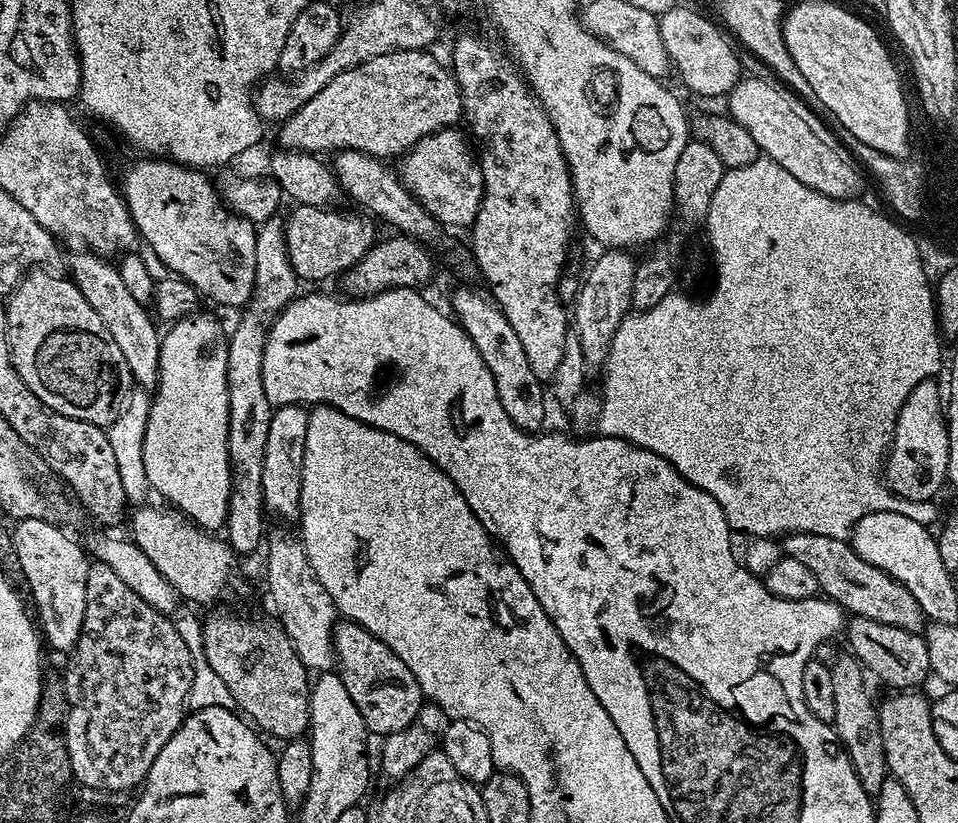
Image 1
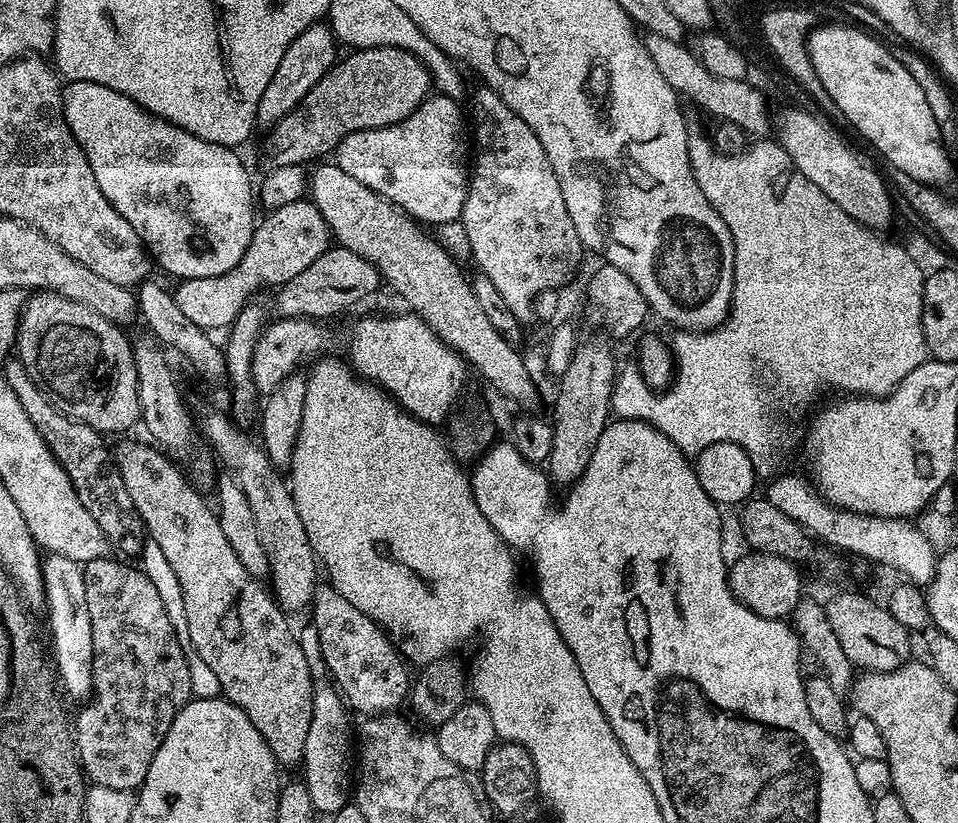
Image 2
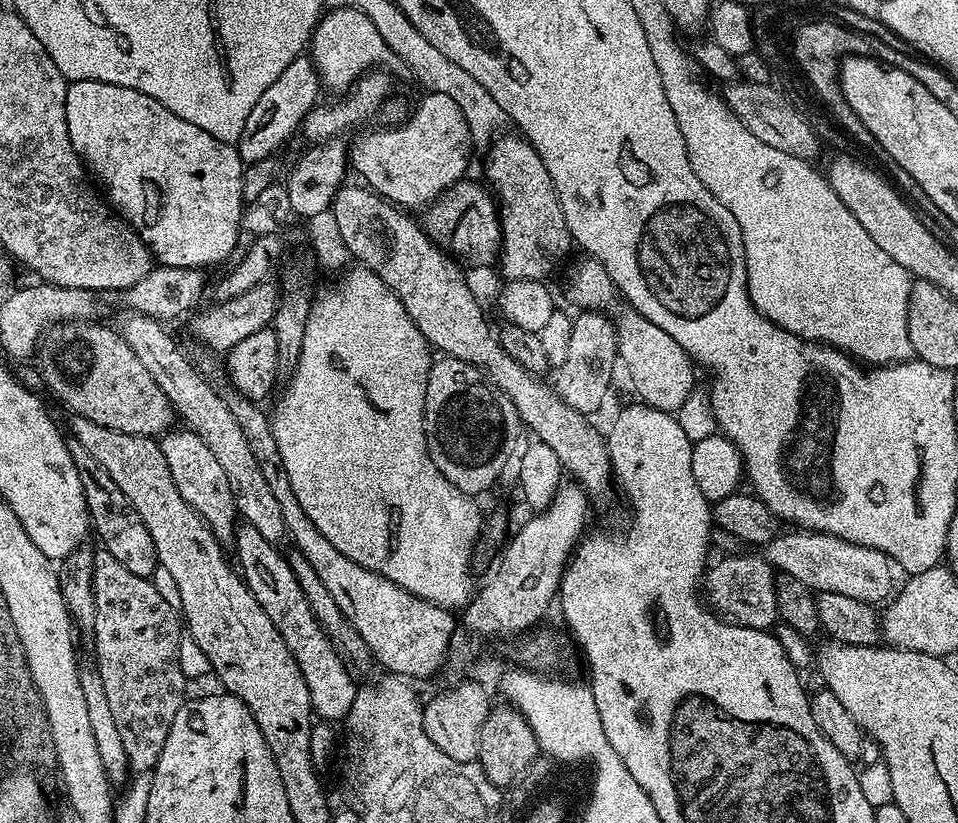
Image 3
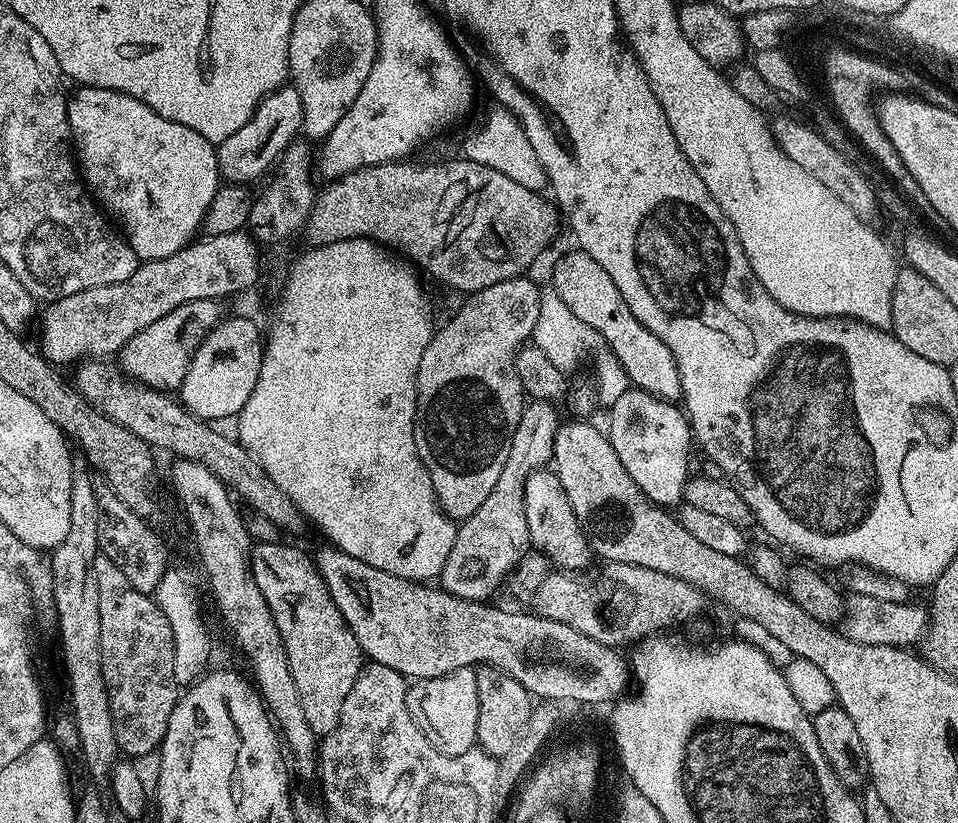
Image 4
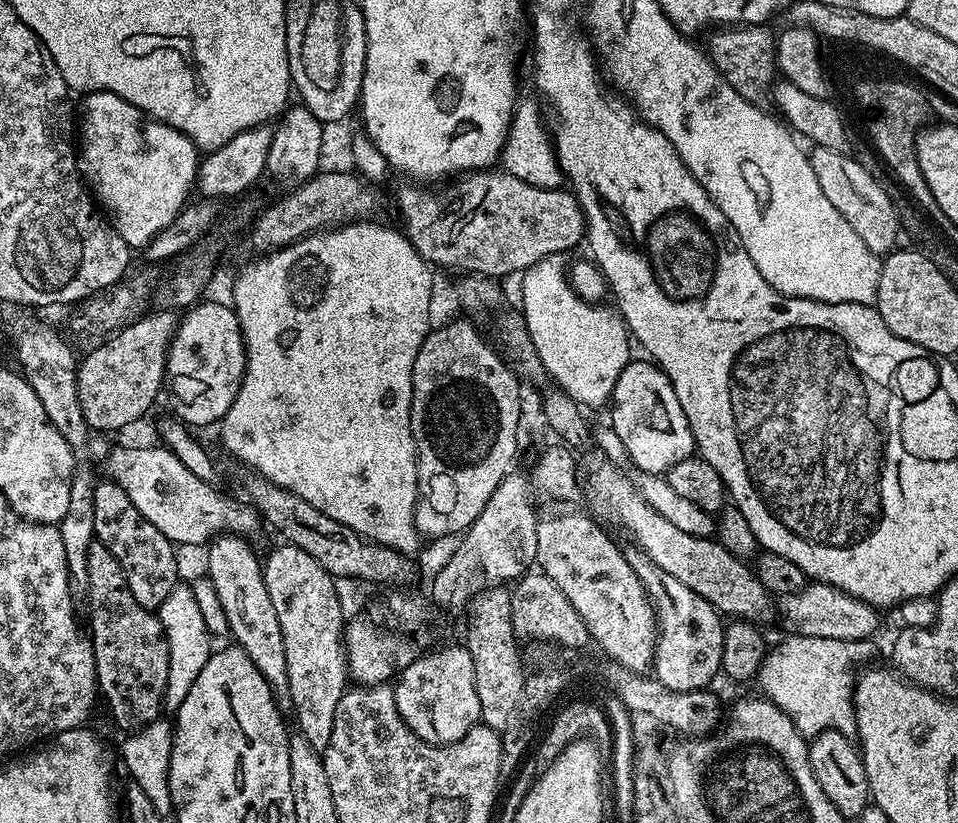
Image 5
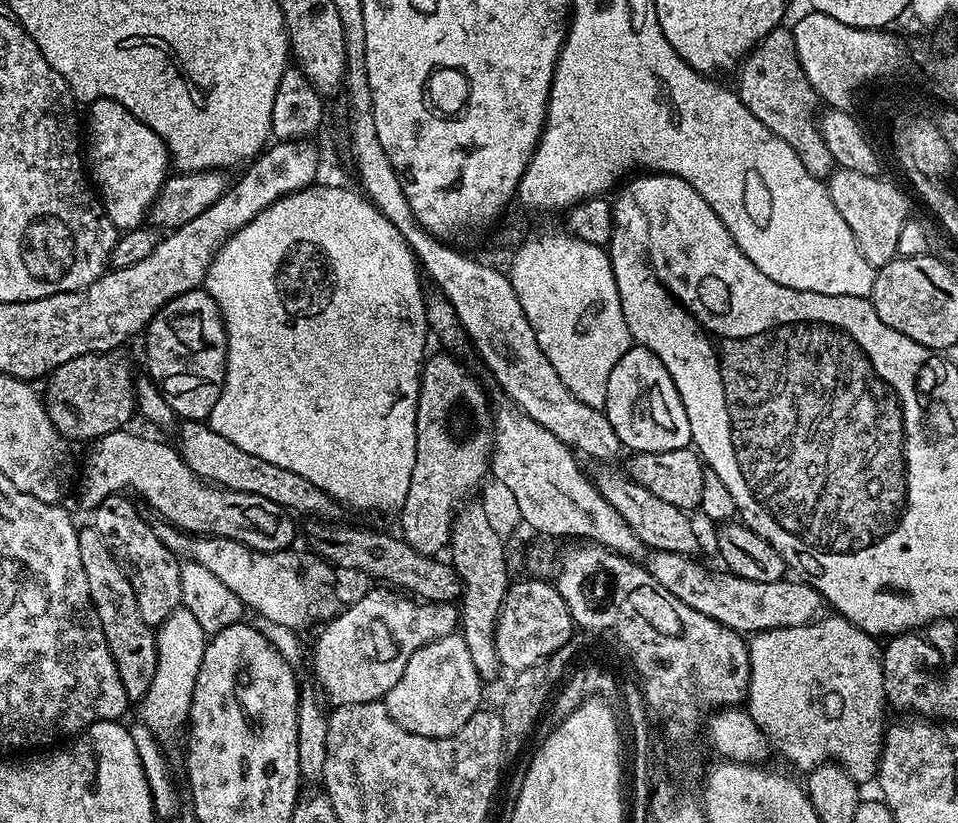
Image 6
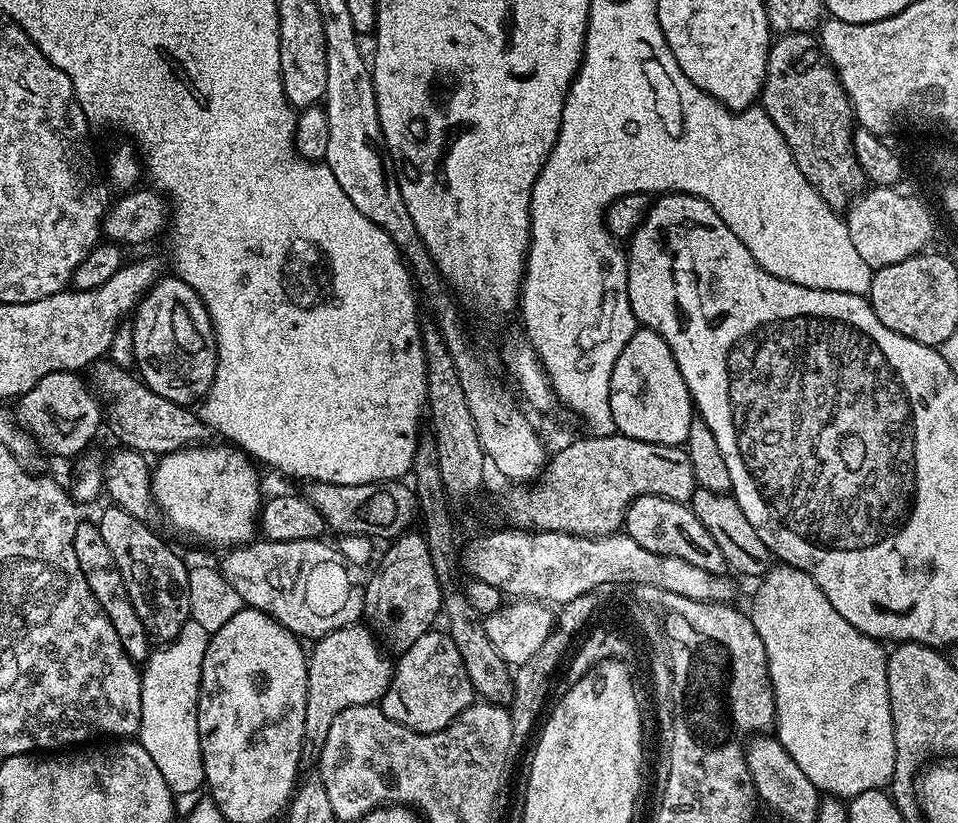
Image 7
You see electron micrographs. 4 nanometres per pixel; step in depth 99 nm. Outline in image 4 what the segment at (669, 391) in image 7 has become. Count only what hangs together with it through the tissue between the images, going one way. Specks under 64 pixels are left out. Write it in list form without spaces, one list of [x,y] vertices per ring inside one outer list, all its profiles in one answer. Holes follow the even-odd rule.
[[[633,386],[625,387],[613,399],[610,411],[612,413],[608,416],[608,428],[606,427],[608,441],[614,446],[614,454],[618,454],[622,466],[626,466],[626,470],[632,473],[634,482],[642,490],[642,494],[646,494],[654,504],[670,506],[668,504],[677,503],[676,505],[679,505],[684,499],[684,483],[690,478],[688,451],[694,448],[692,428],[688,425],[687,415],[675,403],[651,396]]]

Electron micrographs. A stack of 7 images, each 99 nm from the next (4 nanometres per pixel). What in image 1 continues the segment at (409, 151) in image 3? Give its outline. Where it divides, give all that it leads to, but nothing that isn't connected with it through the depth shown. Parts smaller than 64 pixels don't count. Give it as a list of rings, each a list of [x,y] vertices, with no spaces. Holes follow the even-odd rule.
[[[453,127],[444,128],[418,141],[401,159],[400,177],[407,190],[432,217],[438,218],[445,227],[467,229],[480,209],[484,179],[469,139],[463,131],[458,131]]]

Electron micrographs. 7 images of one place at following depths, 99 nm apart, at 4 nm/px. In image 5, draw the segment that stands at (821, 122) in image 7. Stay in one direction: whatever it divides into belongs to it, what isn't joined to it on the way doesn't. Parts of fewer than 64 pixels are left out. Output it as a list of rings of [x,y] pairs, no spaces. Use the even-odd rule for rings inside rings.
[[[724,26],[716,32],[708,40],[708,48],[706,47],[706,55],[712,61],[712,65],[719,70],[722,78],[726,82],[730,82],[730,86],[734,86],[734,90],[738,90],[738,94],[742,94],[742,98],[753,102],[760,102],[769,95],[770,89],[774,83],[774,73],[776,67],[776,36],[767,32],[764,26]]]

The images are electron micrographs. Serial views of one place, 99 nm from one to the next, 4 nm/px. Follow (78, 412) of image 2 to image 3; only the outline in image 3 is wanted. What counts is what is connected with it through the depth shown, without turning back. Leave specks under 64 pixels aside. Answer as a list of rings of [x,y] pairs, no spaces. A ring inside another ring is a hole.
[[[78,320],[70,324],[54,324],[44,333],[38,345],[38,375],[43,387],[48,387],[69,408],[69,413],[86,418],[98,426],[106,426],[122,434],[153,438],[163,436],[174,424],[172,403],[168,401],[166,394],[162,394],[150,370],[146,370],[146,366],[138,362],[138,354],[134,354],[134,350],[126,346],[119,331],[115,327],[107,328],[104,324],[96,323]]]

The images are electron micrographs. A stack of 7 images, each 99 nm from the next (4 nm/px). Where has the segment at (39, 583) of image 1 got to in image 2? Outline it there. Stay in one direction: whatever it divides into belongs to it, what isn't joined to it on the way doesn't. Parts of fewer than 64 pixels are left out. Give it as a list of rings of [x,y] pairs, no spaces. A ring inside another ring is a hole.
[[[51,554],[43,557],[42,563],[44,565],[44,604],[48,608],[48,624],[46,620],[46,628],[50,633],[52,631],[52,638],[50,636],[50,650],[54,659],[54,667],[57,672],[59,681],[62,683],[62,688],[69,697],[73,696],[76,700],[87,701],[93,695],[94,689],[92,687],[92,671],[94,670],[94,638],[90,630],[90,610],[86,610],[86,582],[84,581],[84,570],[79,563],[66,558],[65,556],[53,556]]]

